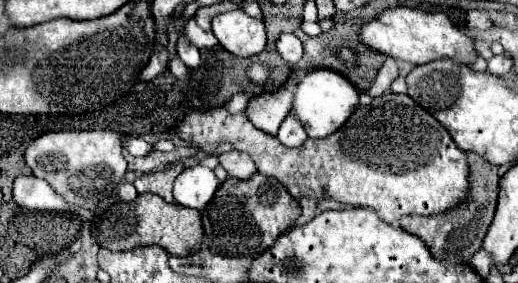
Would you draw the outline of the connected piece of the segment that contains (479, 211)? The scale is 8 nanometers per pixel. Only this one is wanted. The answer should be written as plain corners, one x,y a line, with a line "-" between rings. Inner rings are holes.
468,152
468,164
470,164
470,198
462,206
454,208
454,212
446,212
444,216
434,216
434,218
432,216
404,216
398,222
402,230
418,236
430,248
432,256
442,262
456,262
456,264
470,262
474,252
482,248
482,240
494,218
498,182
500,182
498,166
488,164
482,156
472,154
472,152

